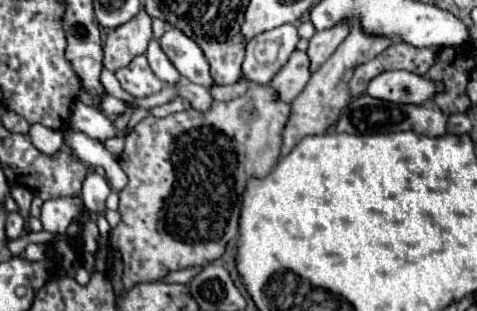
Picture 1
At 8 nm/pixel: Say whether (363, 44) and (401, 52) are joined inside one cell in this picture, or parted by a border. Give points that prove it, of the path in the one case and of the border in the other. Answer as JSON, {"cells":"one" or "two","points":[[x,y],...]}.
{"cells":"two","points":[[353,98],[350,83],[355,70],[361,64],[376,58],[381,52],[387,50],[389,46],[396,44],[396,40]]}

